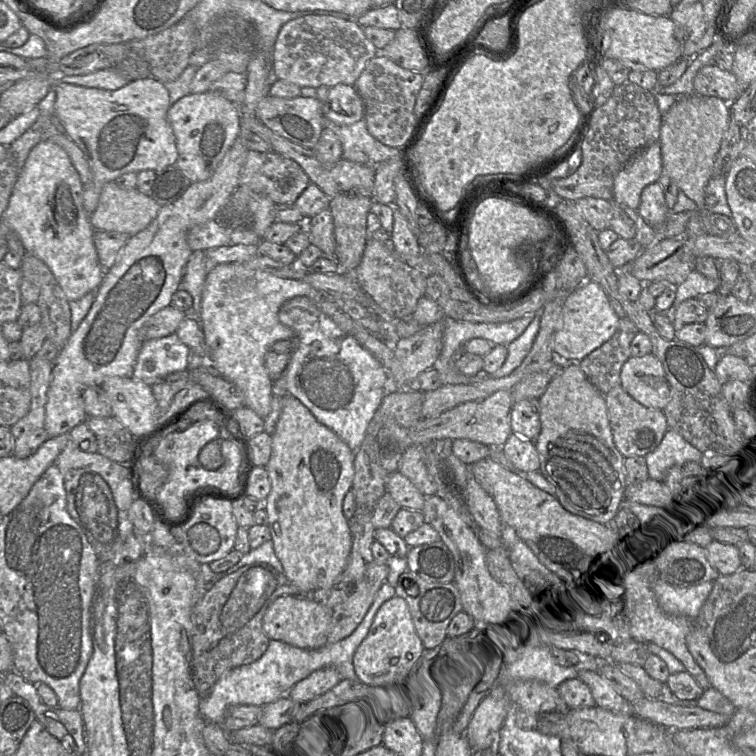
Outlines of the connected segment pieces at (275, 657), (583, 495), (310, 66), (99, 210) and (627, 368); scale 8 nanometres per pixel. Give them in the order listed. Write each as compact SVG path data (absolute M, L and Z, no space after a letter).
M388 581L383 583L361 624L348 638L337 643L326 644L318 649L301 649L283 642L270 640L268 649L260 659L248 665L228 670L220 677L211 693L200 699L199 710L201 715L207 722L222 724L226 711L230 706L250 705L263 707L285 697L298 682L325 667L335 668L342 680L359 684L354 670L354 654L366 638L381 606L395 596L395 588Z
M566 363L539 398L541 431L534 442L540 457L540 472L555 488L556 498L571 514L608 525L625 501L624 456L618 451L608 419L604 395L588 380L579 363Z
M304 15L288 21L281 27L272 51L272 75L273 79L284 80L300 88L354 85L368 61L377 54L377 48L366 38L356 20L344 20L331 15Z
M111 181L102 187L90 222L96 231L115 231L132 236L143 230L161 207L137 188L126 189Z
M649 353L630 357L620 372L621 386L635 401L662 410L670 400L670 387L662 363Z

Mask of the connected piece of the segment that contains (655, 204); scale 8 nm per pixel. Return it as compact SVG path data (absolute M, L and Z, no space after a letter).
M658 181L643 189L637 212L653 229L659 229L664 225L670 210Z

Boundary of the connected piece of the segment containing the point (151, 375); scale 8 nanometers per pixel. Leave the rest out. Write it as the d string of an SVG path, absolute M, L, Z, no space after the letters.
M174 332L168 336L147 340L137 356L132 377L152 385L167 375L188 367L190 349Z

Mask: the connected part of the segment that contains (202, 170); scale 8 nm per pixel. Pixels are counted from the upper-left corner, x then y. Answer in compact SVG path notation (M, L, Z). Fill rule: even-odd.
M210 91L191 93L180 98L169 107L167 119L178 152L174 165L191 183L204 181L212 175L240 132L239 106Z

